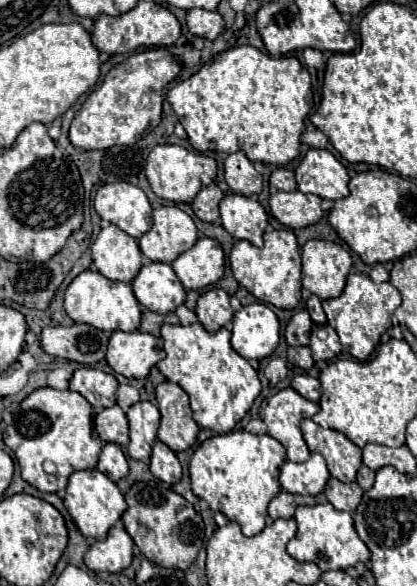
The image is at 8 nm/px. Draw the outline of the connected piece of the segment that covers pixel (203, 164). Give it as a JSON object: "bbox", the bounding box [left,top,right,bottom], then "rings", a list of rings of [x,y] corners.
{"bbox":[147,145,217,203],"rings":[[[157,145],[151,149],[147,159],[147,181],[153,189],[153,193],[161,199],[175,201],[175,203],[191,203],[201,187],[207,187],[215,181],[217,175],[217,163],[213,157],[187,151],[181,145]]]}

